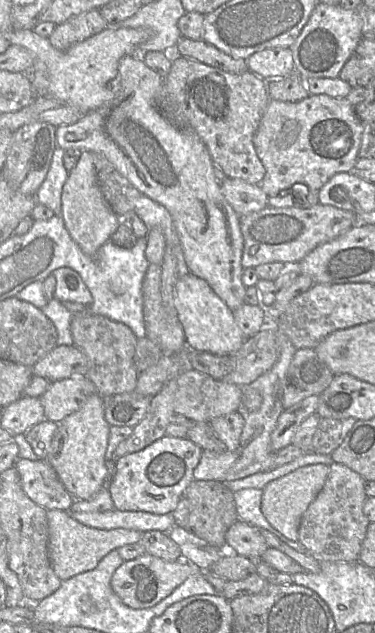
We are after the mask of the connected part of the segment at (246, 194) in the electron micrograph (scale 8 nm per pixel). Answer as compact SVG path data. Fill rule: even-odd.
M228 177L220 184L225 199L239 216L258 212L268 206L269 196L259 185Z

